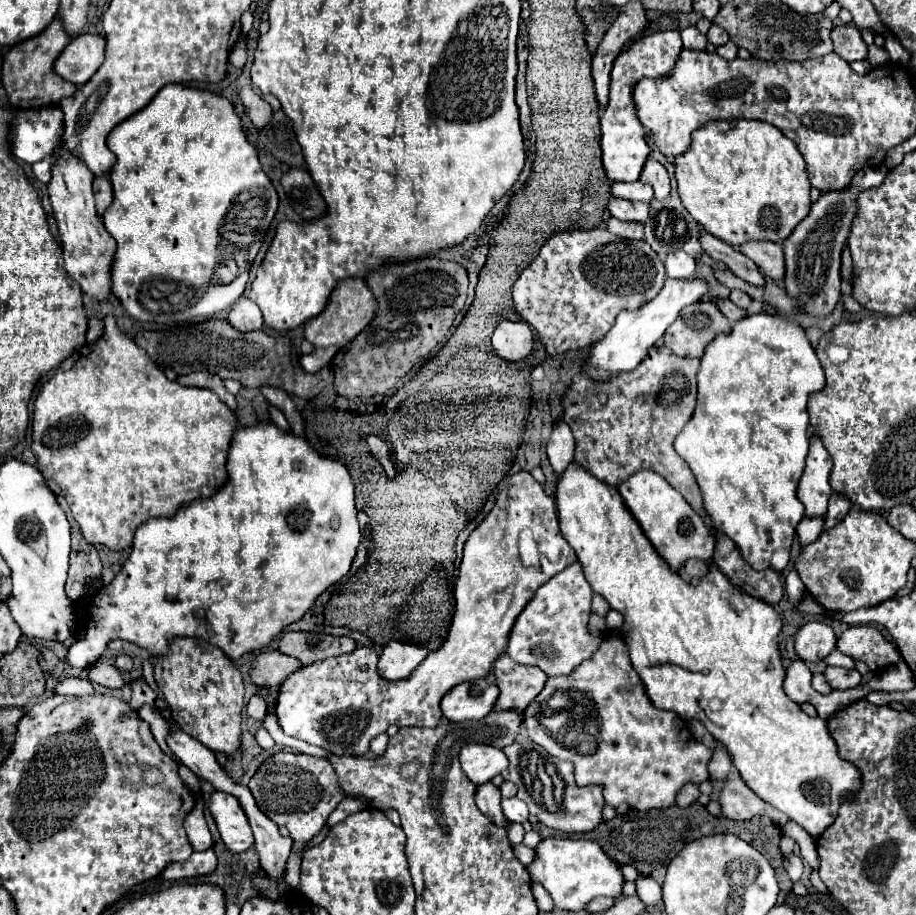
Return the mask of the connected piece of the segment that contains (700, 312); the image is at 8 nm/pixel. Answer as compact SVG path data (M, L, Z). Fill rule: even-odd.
M709 300L697 302L695 306L687 306L683 314L667 328L665 346L673 350L677 356L701 358L705 346L721 332L729 332L731 322L719 314L719 308Z

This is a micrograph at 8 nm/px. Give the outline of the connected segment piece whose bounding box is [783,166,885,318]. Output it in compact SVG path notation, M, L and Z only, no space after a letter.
M865 166L855 174L853 182L847 188L821 194L819 200L813 202L807 218L799 222L793 234L783 242L785 264L787 264L785 290L789 296L805 304L807 316L825 318L833 312L841 296L841 276L839 276L841 252L851 234L851 222L857 214L857 196L863 190L879 186L883 180L885 180L885 166L879 166L879 168Z

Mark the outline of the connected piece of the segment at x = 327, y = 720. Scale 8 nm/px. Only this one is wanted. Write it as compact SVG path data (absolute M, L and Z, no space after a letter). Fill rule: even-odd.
M517 472L509 480L507 496L505 492L497 498L497 504L493 510L485 516L485 520L469 534L463 550L463 562L459 568L459 576L455 582L455 614L451 620L451 626L447 630L447 636L443 644L437 650L431 650L427 658L411 672L411 678L403 682L387 682L377 672L377 652L371 646L357 646L353 652L325 658L323 662L313 662L309 666L299 668L293 672L281 686L277 696L275 714L279 720L279 726L283 726L283 732L299 738L307 744L319 746L331 754L337 756L365 756L369 752L369 742L387 732L389 726L427 726L435 728L441 720L441 698L457 684L467 680L485 678L491 672L493 662L505 652L505 646L509 642L511 628L517 620L517 614L525 608L525 604L533 598L535 590L547 582L551 576L561 572L563 568L571 566L577 560L575 550L567 544L559 530L557 510L553 498L545 492L545 488L529 474L529 472ZM531 528L535 534L535 540L541 550L541 560L535 566L525 566L519 556L519 534Z

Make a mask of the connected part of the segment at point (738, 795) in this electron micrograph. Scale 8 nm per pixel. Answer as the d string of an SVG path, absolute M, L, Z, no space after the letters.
M733 776L725 782L719 802L723 806L723 816L729 820L751 820L753 816L761 814L769 816L777 826L783 826L789 820L781 810L757 798L741 776Z

